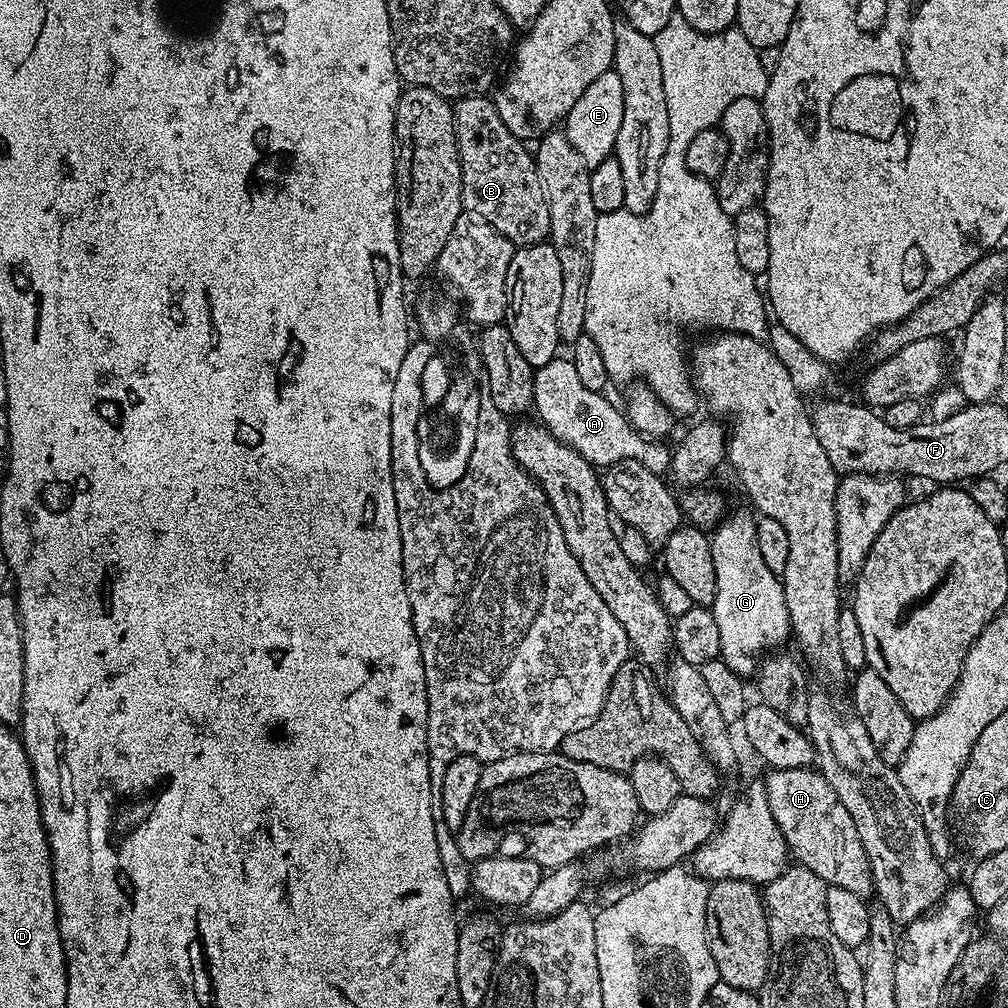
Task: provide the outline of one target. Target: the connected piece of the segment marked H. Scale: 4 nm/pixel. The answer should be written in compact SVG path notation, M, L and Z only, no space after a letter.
M772 768L769 776L762 780L766 790L766 798L770 802L770 814L774 814L774 822L778 822L778 830L782 830L784 841L788 844L789 853L801 868L814 870L818 878L825 880L833 888L850 890L863 898L873 895L872 867L868 861L866 850L862 846L862 838L858 838L858 830L854 826L854 818L850 818L850 810L842 806L838 794L826 782L826 778L818 770L806 768Z

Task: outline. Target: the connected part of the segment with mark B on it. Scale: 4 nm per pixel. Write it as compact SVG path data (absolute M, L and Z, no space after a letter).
M487 95L459 97L452 113L462 170L463 211L494 226L514 246L545 243L549 239L550 206L546 206L533 153L524 149L525 141L506 128Z

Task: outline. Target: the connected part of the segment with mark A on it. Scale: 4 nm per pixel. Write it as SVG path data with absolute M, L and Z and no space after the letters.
M571 358L546 362L546 366L535 369L535 374L532 408L539 422L558 442L572 447L595 469L603 470L623 460L637 460L651 472L664 474L669 471L672 462L669 445L636 429L627 415L607 400L604 392L589 390L578 379L578 370L574 370Z

